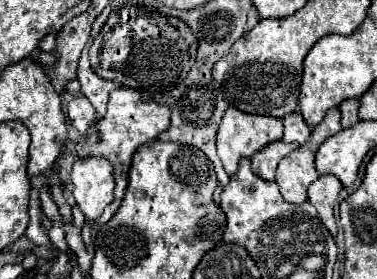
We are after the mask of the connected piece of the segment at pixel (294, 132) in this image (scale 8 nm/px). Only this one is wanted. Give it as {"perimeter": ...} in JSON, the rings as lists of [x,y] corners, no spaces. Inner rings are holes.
{"perimeter":[[[294,112],[294,114],[288,114],[282,118],[284,120],[284,142],[296,142],[296,144],[304,144],[310,136],[310,128],[308,124],[304,122],[304,118]]]}

